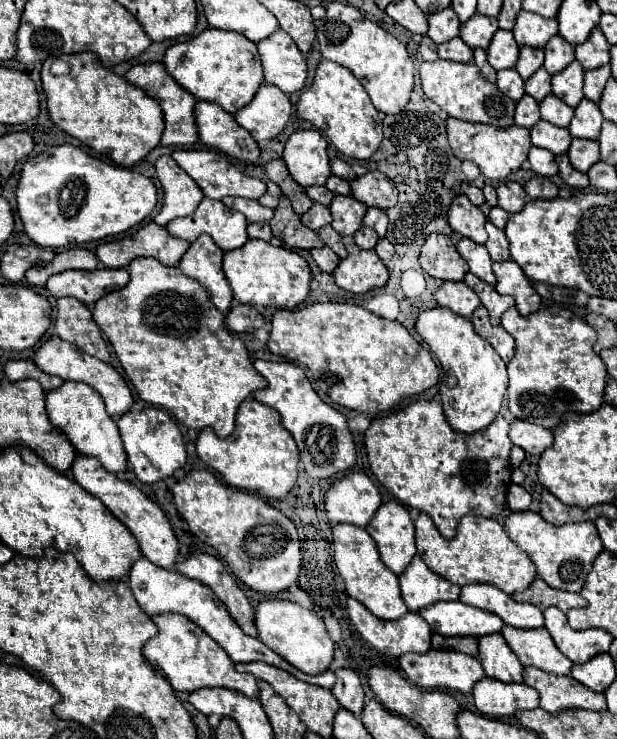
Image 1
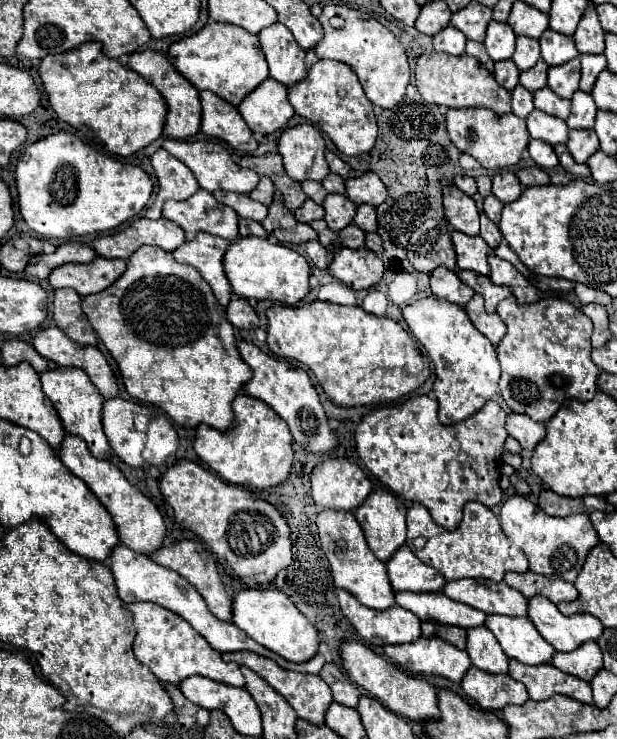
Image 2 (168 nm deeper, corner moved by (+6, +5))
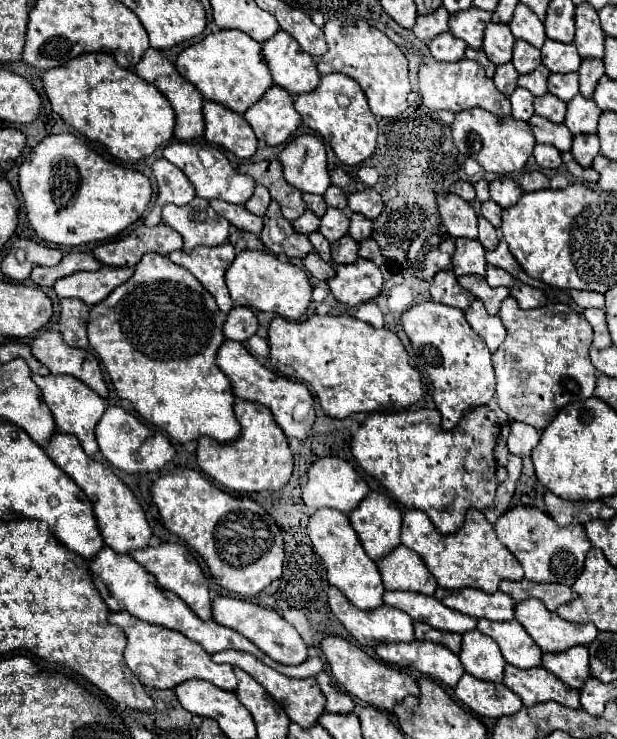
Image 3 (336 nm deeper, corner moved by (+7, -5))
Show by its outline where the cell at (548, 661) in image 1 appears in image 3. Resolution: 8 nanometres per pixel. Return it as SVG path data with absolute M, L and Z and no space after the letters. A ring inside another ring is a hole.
M478 620L478 630L490 636L502 650L502 656L508 664L528 670L542 664L542 650L532 642L528 632L520 626L518 620L510 622L492 622Z

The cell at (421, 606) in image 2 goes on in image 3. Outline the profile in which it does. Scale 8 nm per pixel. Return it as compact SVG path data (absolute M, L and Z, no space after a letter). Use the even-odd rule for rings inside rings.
M384 594L384 604L398 608L406 612L412 620L430 624L436 630L442 632L456 632L464 634L470 630L476 630L478 620L464 616L460 612L454 612L450 608L444 608L436 598L424 598L424 594Z

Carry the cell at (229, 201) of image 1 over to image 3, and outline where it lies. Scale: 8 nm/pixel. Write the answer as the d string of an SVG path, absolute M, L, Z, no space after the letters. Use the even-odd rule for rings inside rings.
M210 200L210 206L220 216L224 216L230 224L234 224L236 228L252 232L252 234L260 234L262 232L262 218L252 214L252 212L248 212L244 206L230 204L230 202L224 202L224 200Z

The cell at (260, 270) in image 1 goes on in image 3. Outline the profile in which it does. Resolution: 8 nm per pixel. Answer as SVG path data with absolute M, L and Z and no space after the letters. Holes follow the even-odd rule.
M242 250L236 254L234 262L226 270L226 286L236 306L240 304L250 310L274 312L288 320L298 320L306 312L312 294L310 280L302 268L290 262L280 262L274 254L254 250Z

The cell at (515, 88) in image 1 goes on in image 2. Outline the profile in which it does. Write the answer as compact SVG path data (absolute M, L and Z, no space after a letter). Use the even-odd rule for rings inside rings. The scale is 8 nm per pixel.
M503 60L503 62L495 62L495 80L507 88L507 90L513 90L517 84L519 84L519 70L517 66L513 64L513 60Z

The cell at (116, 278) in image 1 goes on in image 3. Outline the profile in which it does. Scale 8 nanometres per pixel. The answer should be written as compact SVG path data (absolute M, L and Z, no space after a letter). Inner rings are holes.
M102 266L96 272L76 272L56 280L54 292L60 298L80 298L88 306L102 302L114 288L134 274L134 268Z

